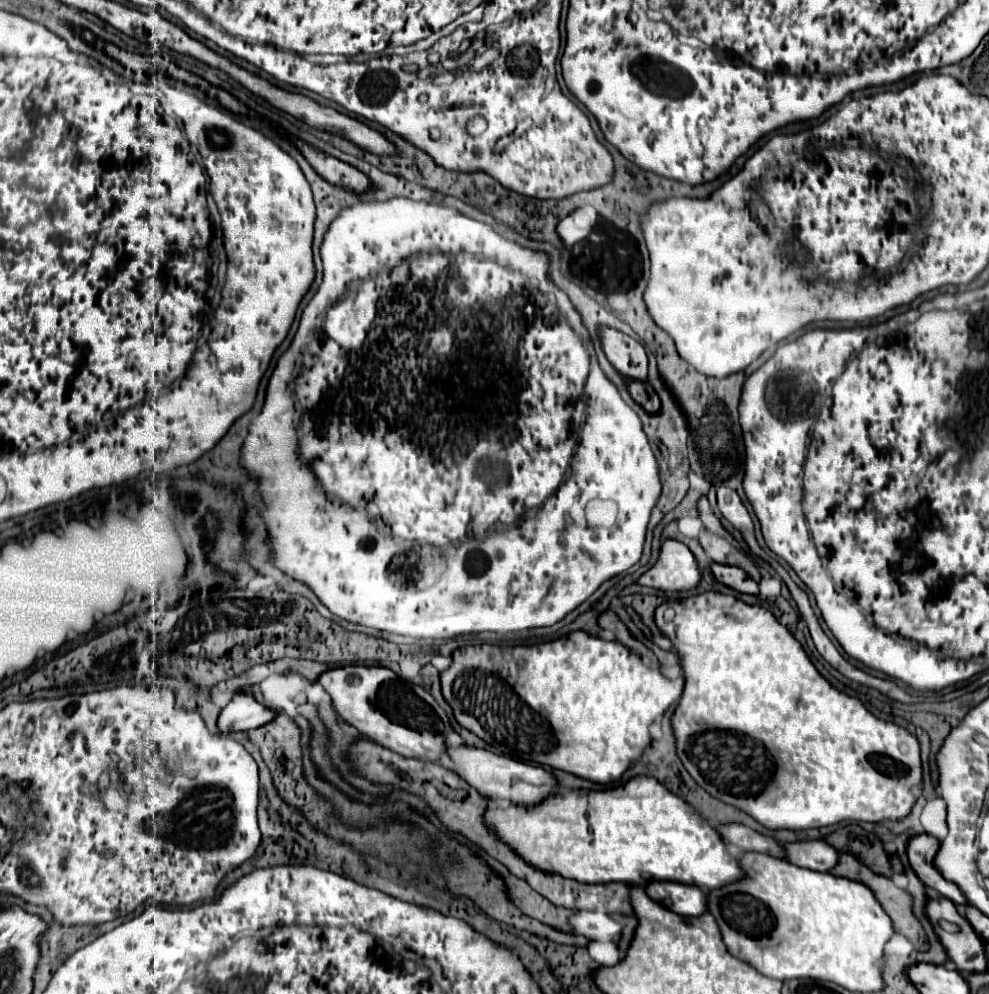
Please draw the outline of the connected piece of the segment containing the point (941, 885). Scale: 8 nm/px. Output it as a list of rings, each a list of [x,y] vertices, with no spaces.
[[[921,834],[921,836],[911,838],[909,846],[907,846],[909,862],[911,862],[913,870],[917,872],[917,876],[921,878],[921,882],[925,886],[941,892],[945,898],[949,898],[957,906],[967,906],[967,898],[959,890],[959,886],[945,880],[941,876],[941,872],[937,870],[937,866],[935,866],[937,852],[939,852],[939,840],[929,834]]]

